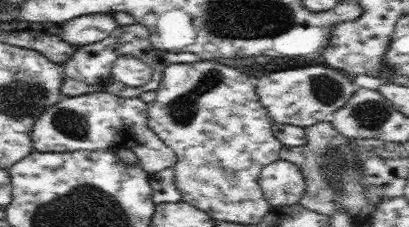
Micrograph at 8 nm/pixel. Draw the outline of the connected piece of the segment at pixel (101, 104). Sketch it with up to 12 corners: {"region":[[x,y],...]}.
{"region":[[62,97],[33,124],[41,153],[131,144],[145,173],[173,168],[141,98]]}

